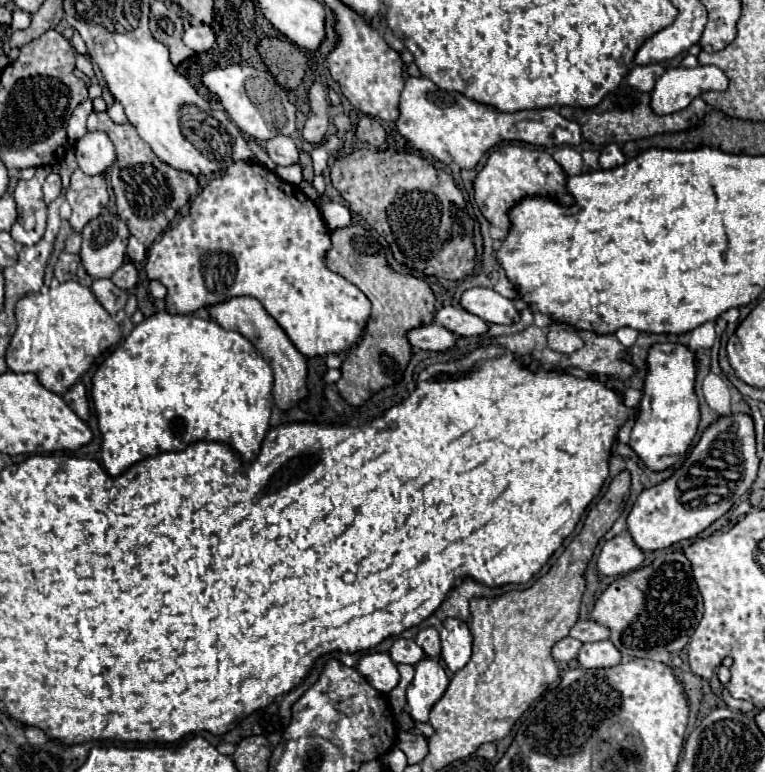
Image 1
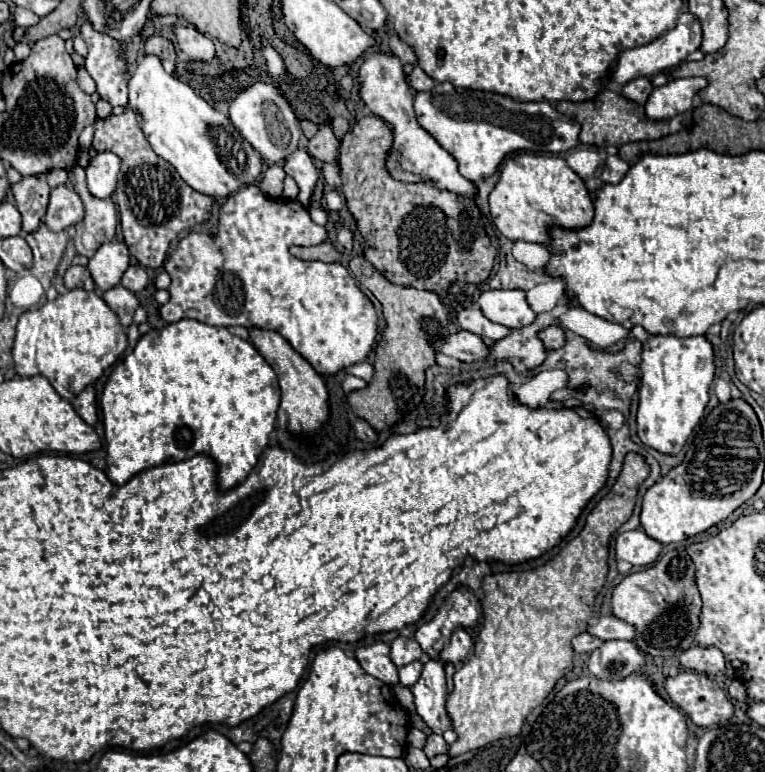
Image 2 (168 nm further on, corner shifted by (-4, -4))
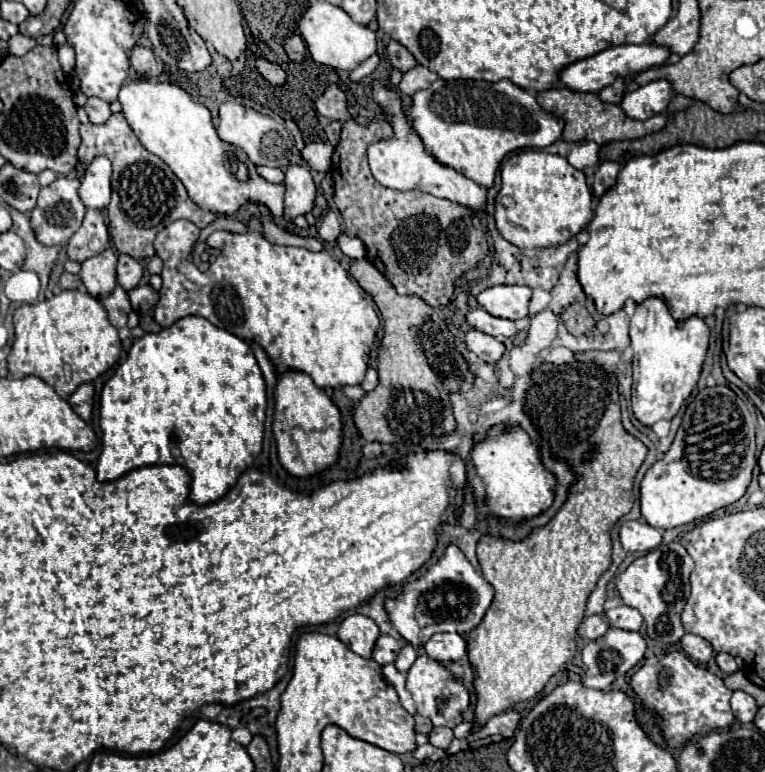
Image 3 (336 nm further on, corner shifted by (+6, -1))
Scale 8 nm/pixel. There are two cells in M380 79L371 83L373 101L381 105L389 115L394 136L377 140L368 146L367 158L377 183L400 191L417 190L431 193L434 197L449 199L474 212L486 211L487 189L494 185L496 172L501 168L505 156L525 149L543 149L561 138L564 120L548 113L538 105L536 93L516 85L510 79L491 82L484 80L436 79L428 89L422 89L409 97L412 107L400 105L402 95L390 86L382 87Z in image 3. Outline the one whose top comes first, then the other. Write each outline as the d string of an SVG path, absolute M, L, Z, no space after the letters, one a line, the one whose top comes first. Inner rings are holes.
M436 79L428 89L422 89L409 97L412 107L407 107L411 127L420 136L428 153L446 167L451 167L489 189L494 185L496 172L501 168L505 156L525 149L543 149L561 138L564 120L548 113L538 105L536 93L516 85L510 79L491 82L484 80Z
M380 79L371 83L373 101L381 105L384 112L389 115L389 123L394 131L394 136L388 139L377 140L368 146L367 158L373 177L377 183L389 189L400 191L417 190L431 193L434 197L449 199L453 203L458 203L474 212L483 214L486 211L487 189L482 188L472 179L468 179L462 173L458 173L451 167L446 167L438 163L425 148L420 136L414 132L409 122L408 113L402 105L400 99L402 95L398 90L390 86L382 87Z

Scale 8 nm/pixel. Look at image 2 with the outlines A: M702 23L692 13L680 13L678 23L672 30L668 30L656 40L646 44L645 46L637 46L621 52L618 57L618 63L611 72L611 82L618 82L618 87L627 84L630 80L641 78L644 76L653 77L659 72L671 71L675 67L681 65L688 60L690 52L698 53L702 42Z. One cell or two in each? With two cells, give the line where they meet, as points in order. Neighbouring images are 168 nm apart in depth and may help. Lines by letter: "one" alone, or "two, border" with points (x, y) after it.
A: one

